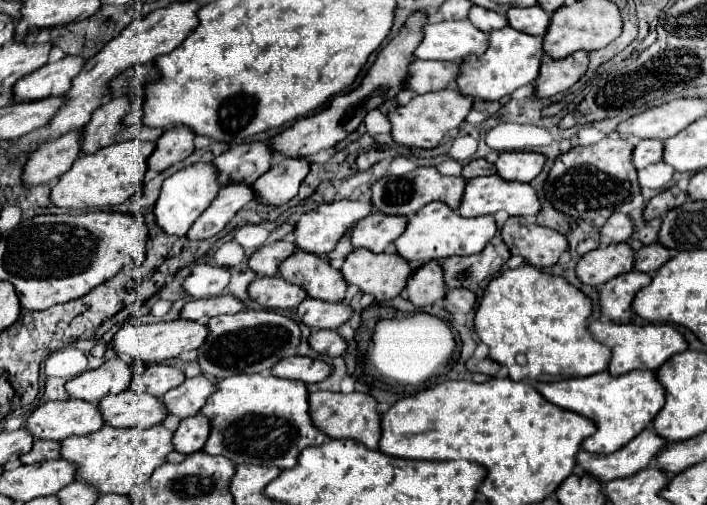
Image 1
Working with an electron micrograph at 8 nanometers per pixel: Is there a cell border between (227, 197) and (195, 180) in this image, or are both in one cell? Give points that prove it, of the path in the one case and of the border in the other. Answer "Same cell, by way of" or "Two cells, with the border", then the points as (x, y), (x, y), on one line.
Two cells, with the border (186, 237), (193, 223), (199, 218), (199, 215), (215, 199), (220, 186)

